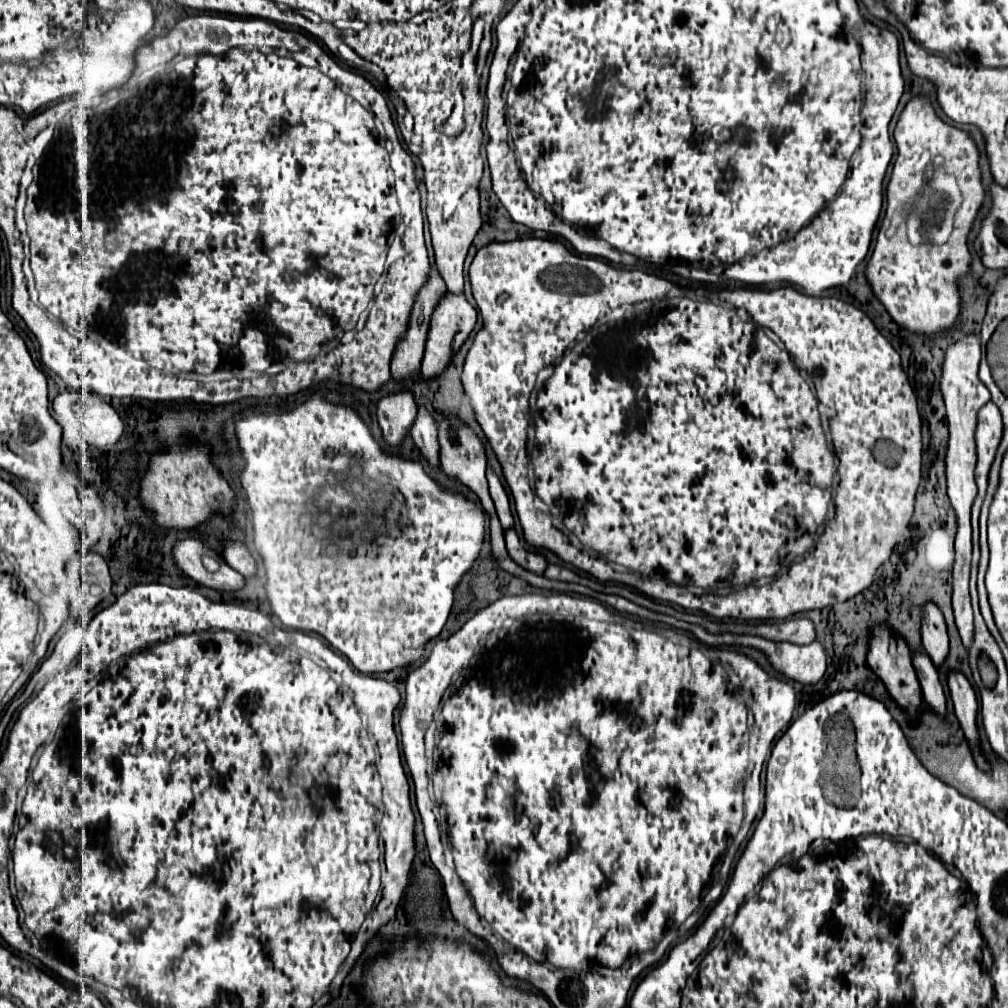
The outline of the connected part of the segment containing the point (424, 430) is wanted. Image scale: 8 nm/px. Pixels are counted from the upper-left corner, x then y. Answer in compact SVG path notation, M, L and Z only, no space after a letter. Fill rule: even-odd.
M419 406L417 420L411 428L411 438L419 448L421 456L427 458L431 468L439 468L439 446L437 446L437 424L425 406Z

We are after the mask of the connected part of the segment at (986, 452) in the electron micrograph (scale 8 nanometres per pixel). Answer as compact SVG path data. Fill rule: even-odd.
M989 402L979 412L979 424L977 424L977 470L975 480L979 486L979 496L975 500L975 508L983 502L985 490L987 490L987 478L991 464L997 454L997 446L1003 438L1003 418L999 408Z

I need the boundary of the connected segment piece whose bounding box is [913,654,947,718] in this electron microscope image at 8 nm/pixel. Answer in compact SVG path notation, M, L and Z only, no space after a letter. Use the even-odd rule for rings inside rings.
M913 654L913 666L917 670L921 688L923 688L923 698L927 706L941 718L947 716L947 700L943 694L943 686L937 676L937 668L929 660L927 654Z

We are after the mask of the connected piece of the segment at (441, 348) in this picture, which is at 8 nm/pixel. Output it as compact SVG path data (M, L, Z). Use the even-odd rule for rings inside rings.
M447 292L431 316L431 328L429 328L429 336L427 336L423 366L421 366L421 376L425 380L437 378L437 376L441 376L443 370L447 370L447 366L451 364L451 358L461 350L463 342L475 328L475 322L477 322L477 312L465 300L465 296L453 296Z

